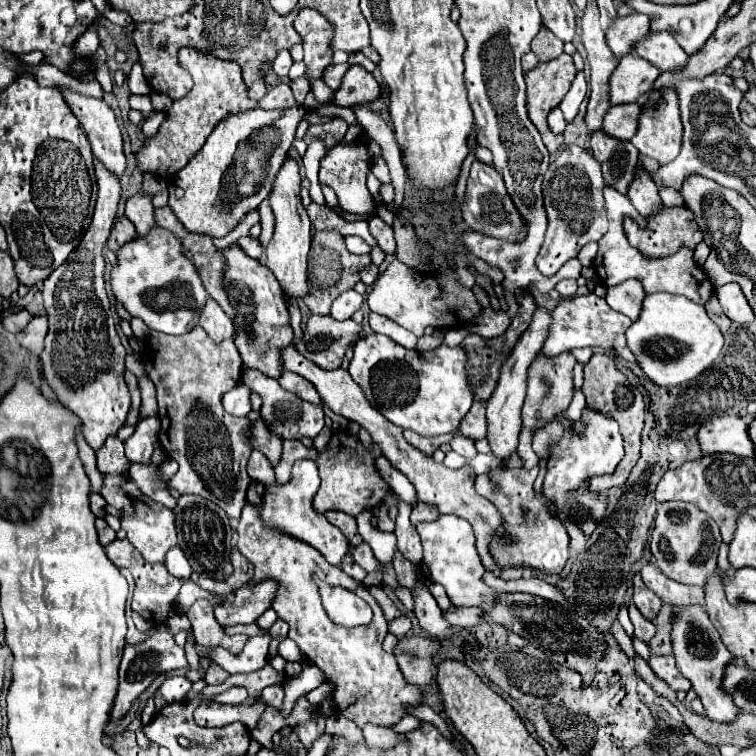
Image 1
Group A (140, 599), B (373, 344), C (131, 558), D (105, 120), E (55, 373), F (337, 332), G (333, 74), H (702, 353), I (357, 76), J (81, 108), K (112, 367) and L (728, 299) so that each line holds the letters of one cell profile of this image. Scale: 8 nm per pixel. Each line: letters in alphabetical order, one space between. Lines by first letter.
A C
B
D J
E K
F
G
H
I
L

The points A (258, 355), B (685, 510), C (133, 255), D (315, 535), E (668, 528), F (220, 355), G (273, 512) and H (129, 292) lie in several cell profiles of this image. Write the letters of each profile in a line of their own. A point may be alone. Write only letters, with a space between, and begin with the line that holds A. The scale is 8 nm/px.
A
B E
C H
D G
F

